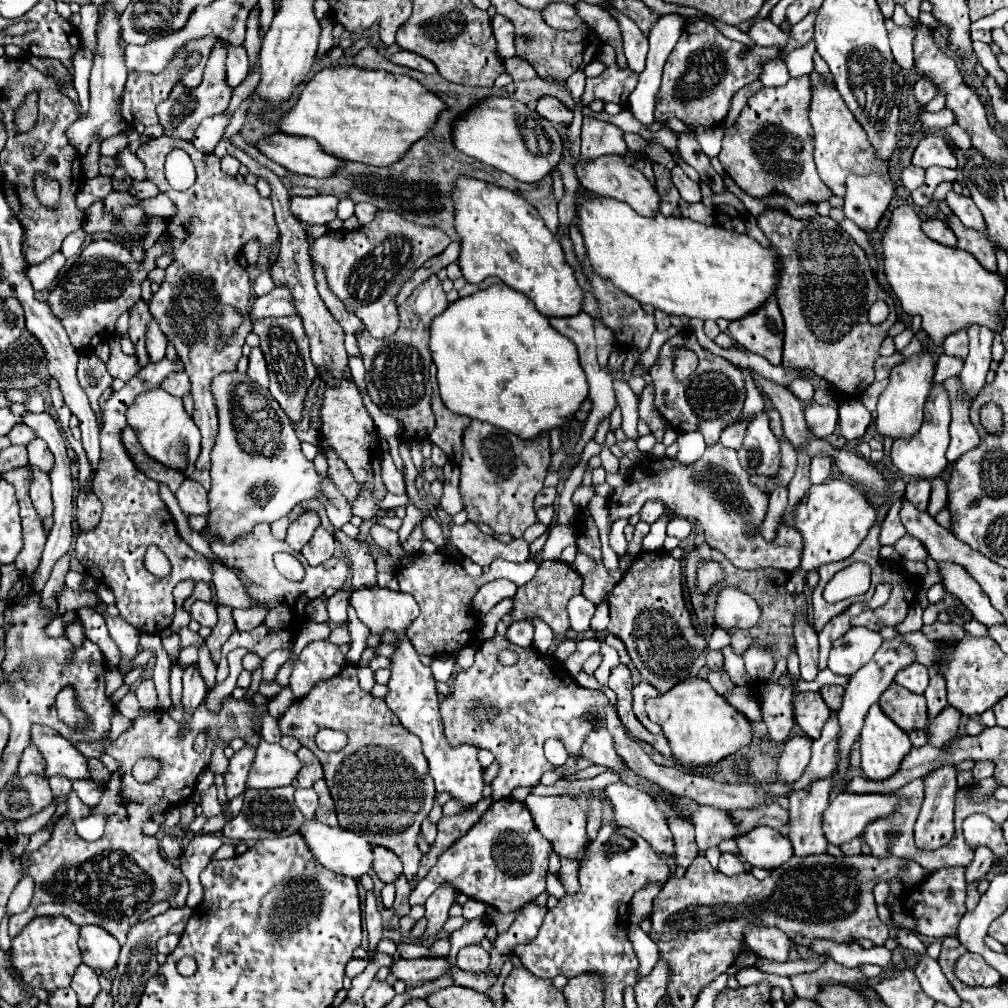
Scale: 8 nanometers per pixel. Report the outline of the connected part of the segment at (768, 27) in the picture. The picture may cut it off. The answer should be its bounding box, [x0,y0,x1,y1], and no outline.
[747,18,789,48]

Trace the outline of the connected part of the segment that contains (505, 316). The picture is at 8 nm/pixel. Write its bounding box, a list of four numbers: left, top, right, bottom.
[429,284,587,440]

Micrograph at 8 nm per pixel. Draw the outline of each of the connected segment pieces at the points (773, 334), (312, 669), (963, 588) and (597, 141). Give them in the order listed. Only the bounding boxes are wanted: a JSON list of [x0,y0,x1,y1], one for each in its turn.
[[729,296,783,364],[291,642,345,698],[937,562,1003,626],[581,120,627,158]]

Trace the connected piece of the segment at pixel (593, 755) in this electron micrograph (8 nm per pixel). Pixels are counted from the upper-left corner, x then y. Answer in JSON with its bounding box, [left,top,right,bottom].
[581,730,627,772]

